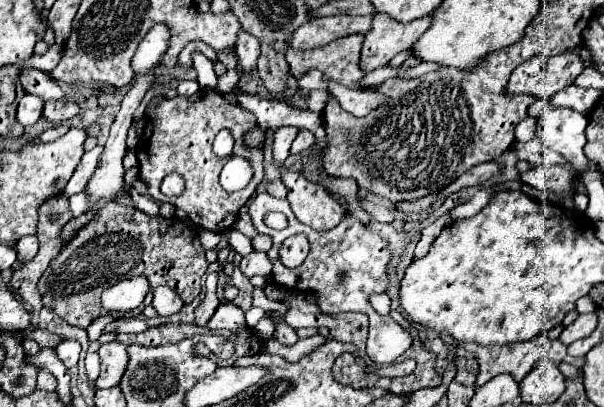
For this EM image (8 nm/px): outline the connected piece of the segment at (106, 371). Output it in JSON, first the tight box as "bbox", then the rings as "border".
{"bbox":[96,342,126,388],"border":[[[120,342],[102,344],[98,356],[100,356],[100,376],[96,380],[96,388],[118,386],[126,370],[126,346]]]}

